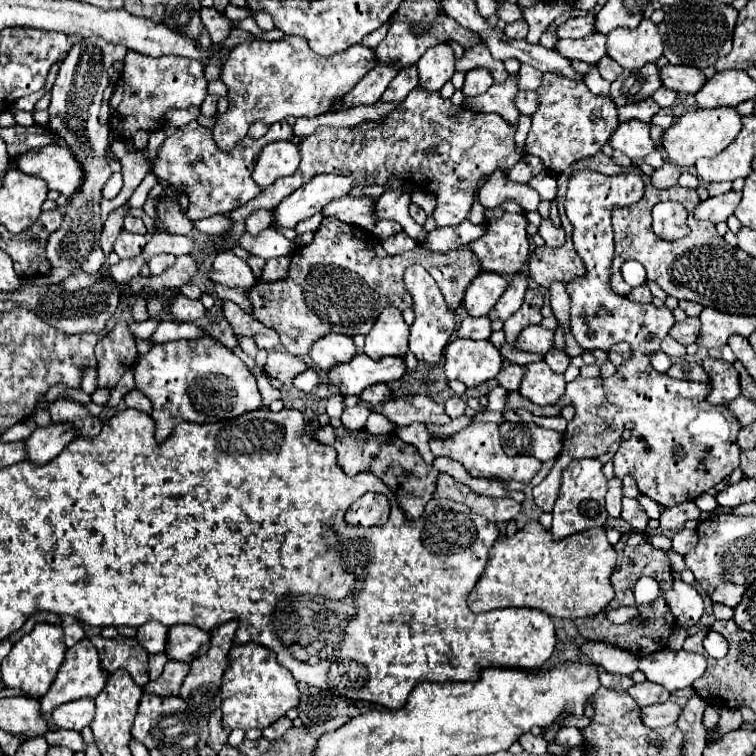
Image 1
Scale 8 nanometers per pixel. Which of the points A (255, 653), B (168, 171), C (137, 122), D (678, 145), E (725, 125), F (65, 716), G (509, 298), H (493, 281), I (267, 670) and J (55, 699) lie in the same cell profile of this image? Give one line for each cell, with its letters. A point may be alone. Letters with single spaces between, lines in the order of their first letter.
A I
B
C
D E
F
G
H
J

